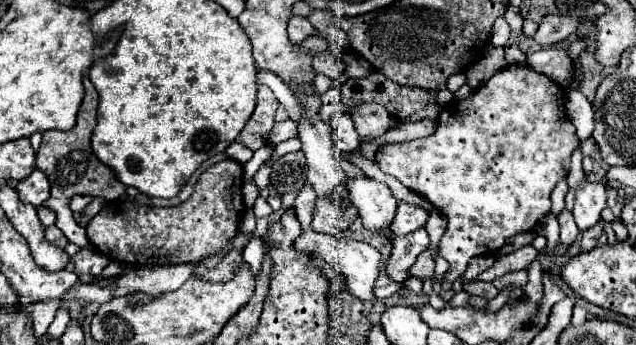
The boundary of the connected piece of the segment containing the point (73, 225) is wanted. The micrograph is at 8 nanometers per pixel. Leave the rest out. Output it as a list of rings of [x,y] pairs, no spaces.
[[[85,76],[85,98],[79,108],[79,120],[73,130],[61,132],[61,130],[49,130],[43,134],[41,148],[37,152],[37,168],[43,170],[51,182],[51,196],[43,202],[45,208],[53,210],[57,214],[57,228],[79,248],[85,248],[89,244],[85,228],[81,228],[69,210],[69,200],[77,194],[91,196],[91,198],[105,198],[105,200],[115,200],[125,192],[125,186],[115,178],[115,174],[97,160],[97,156],[91,152],[91,132],[97,124],[97,106],[99,106],[99,96],[91,80]]]

